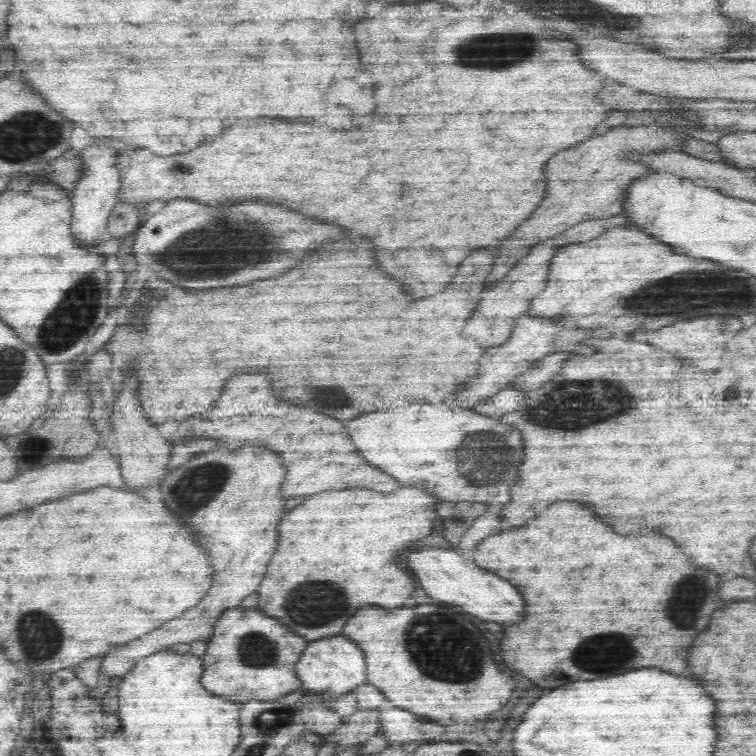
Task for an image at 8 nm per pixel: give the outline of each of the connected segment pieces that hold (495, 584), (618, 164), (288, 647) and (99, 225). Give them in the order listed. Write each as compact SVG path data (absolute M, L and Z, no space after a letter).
M428 546L420 550L416 548L406 554L404 564L418 578L424 594L432 600L454 604L468 614L492 622L518 620L518 612L522 612L522 598L518 596L518 592L506 580L498 578L496 573L480 568L468 554L458 550L457 547Z
M644 125L636 130L612 128L612 132L606 136L598 136L574 148L556 152L550 160L546 160L546 166L542 168L546 176L544 198L540 200L538 208L524 222L520 222L520 226L512 234L504 238L504 242L522 240L526 242L526 246L534 246L566 232L568 228L584 220L617 216L622 208L618 204L622 204L622 188L626 188L626 180L630 180L630 176L642 176L642 172L648 172L640 164L624 162L622 152L630 148L636 152L676 149L674 134L679 133L680 129L671 131L658 125Z
M254 608L228 609L215 622L202 658L200 682L208 692L242 704L271 702L299 688L294 662L308 643L302 637L286 630L278 621L256 613Z
M110 146L102 148L86 148L86 164L90 164L90 176L78 184L72 198L72 238L82 248L99 248L108 239L106 234L107 222L113 208L119 203L116 196L118 190L118 172L114 172L114 150Z

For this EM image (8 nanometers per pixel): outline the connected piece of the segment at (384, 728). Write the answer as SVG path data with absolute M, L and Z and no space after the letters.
M393 707L392 709L380 709L378 712L378 730L376 730L376 736L382 736L388 742L387 747L402 746L404 743L420 740L428 742L432 738L440 738L440 734L442 734L442 726L430 724L430 722L422 722L420 718L410 712L406 712L406 710Z

